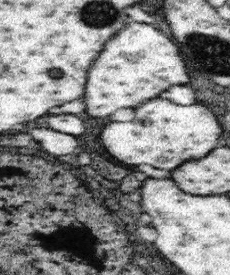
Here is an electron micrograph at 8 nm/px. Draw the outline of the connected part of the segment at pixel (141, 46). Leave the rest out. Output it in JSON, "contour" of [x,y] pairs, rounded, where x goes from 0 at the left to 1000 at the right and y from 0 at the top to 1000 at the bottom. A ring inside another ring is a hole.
{"contour":[[[600,80],[539,95],[478,138],[478,153],[452,160],[443,189],[383,255],[365,335],[365,385],[383,422],[452,429],[522,393],[591,393],[617,371],[678,356],[696,335],[730,327],[757,305],[809,305],[817,269],[791,204],[800,196],[783,196],[774,160],[670,95]]]}

